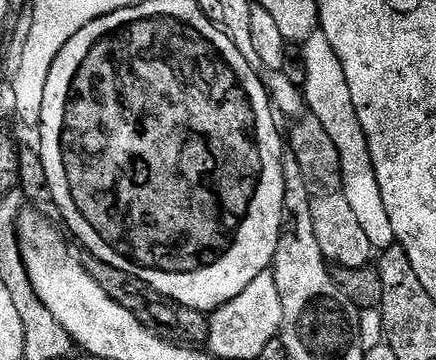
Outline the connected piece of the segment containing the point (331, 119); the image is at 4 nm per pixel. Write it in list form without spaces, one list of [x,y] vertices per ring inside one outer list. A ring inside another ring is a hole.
[[[321,33],[308,37],[306,43],[302,44],[301,51],[305,65],[302,92],[306,96],[306,110],[315,115],[317,121],[321,121],[325,133],[333,137],[333,145],[337,145],[337,157],[341,157],[341,181],[345,197],[349,200],[349,206],[353,208],[365,237],[369,237],[369,245],[381,253],[396,246],[395,234],[389,213],[385,213],[385,201],[381,201],[381,185],[377,185],[369,141],[365,141],[361,121],[357,121],[357,109],[353,109],[353,97],[349,97],[349,81],[345,81],[345,69],[341,69],[341,61],[337,61],[337,53],[333,53],[329,37]]]

